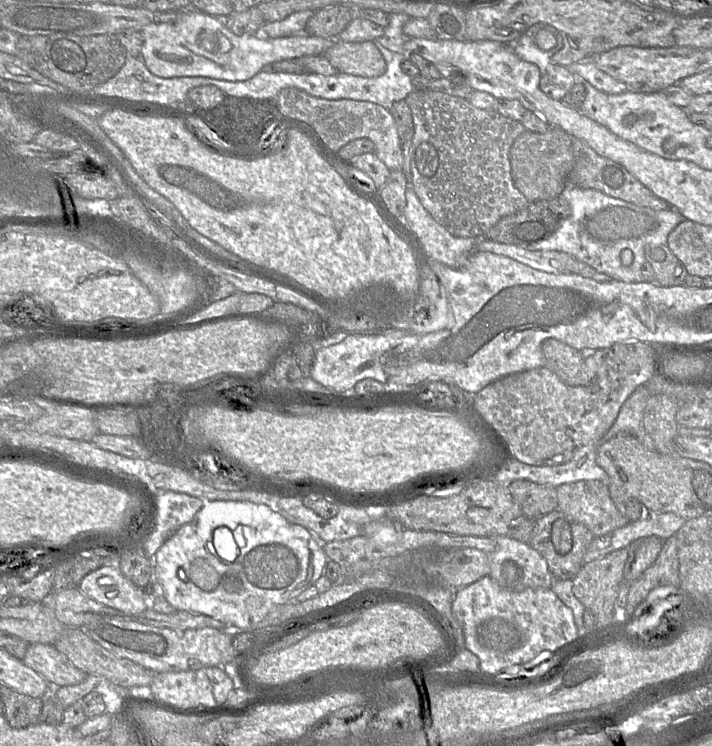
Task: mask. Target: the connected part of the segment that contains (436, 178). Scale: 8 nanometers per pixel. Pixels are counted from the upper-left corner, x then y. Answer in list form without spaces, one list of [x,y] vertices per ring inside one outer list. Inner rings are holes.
[[[414,89],[405,101],[411,109],[414,126],[410,149],[413,189],[437,223],[456,237],[476,237],[485,235],[501,218],[528,206],[529,201],[514,185],[509,160],[513,142],[526,131],[520,121],[505,117],[496,110],[477,108],[467,99],[440,91]]]

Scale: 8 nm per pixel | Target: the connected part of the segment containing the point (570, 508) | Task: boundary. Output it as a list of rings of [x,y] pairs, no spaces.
[[[582,480],[558,486],[557,510],[586,525],[594,536],[608,534],[629,523],[615,506],[608,485]]]

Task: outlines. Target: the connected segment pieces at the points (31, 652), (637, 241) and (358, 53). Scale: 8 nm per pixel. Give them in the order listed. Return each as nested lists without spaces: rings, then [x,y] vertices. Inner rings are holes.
[[[31,643],[22,661],[52,687],[79,684],[87,676],[52,644]]]
[[[569,181],[557,197],[563,197],[570,204],[571,214],[560,222],[550,237],[526,249],[564,252],[611,279],[629,283],[645,282],[641,266],[646,262],[646,248],[666,245],[669,234],[684,219],[671,207],[664,210],[639,207],[595,189],[580,188]],[[623,250],[630,250],[633,254],[633,262],[629,266],[621,263],[620,254]]]
[[[336,39],[323,55],[340,73],[377,77],[384,74],[387,68],[374,41],[345,42]]]

